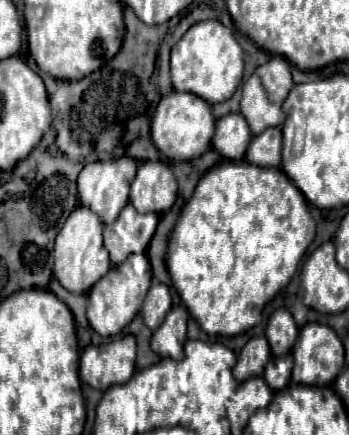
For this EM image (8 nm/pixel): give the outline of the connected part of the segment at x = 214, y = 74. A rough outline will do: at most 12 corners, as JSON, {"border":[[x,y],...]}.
{"border":[[218,20],[170,53],[174,90],[208,104],[242,83],[244,50]]}

